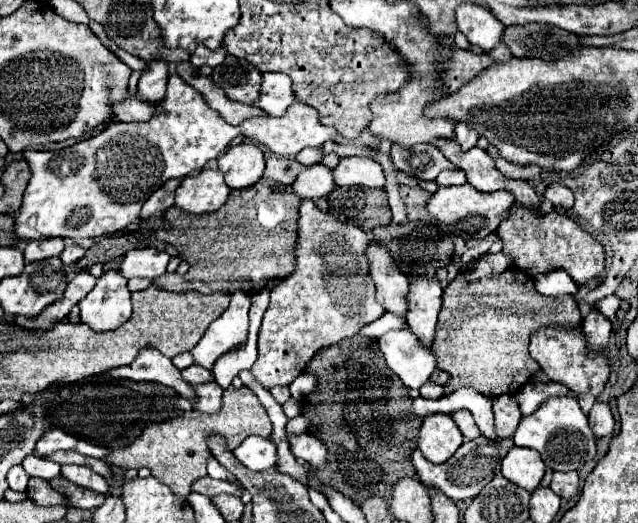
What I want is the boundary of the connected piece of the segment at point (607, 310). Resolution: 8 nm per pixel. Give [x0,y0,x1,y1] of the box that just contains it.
[593,296,619,318]

